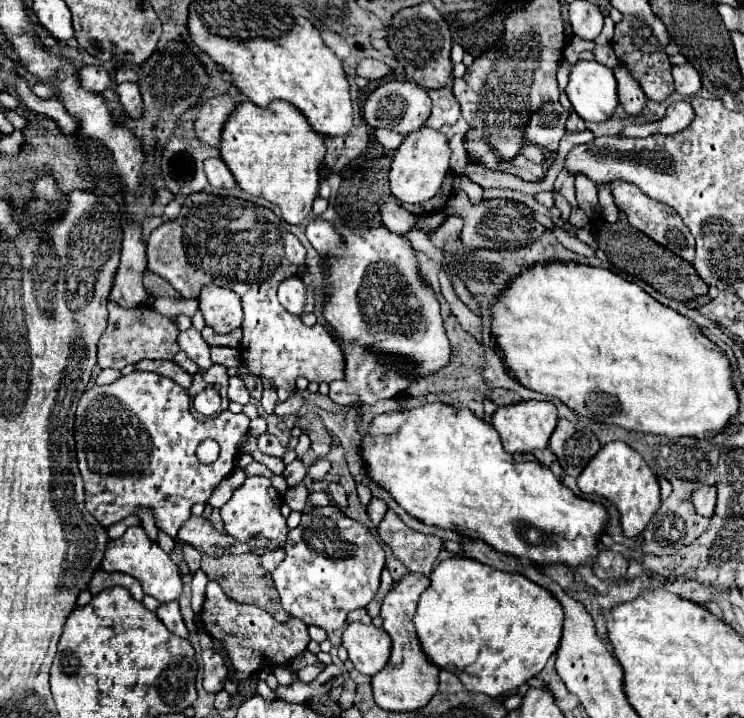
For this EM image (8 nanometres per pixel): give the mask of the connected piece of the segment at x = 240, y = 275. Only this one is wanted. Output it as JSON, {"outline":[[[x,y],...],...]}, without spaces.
{"outline":[[[196,192],[196,194],[190,194],[188,196],[188,200],[184,202],[184,206],[182,206],[182,212],[180,212],[180,216],[176,218],[176,220],[170,220],[170,222],[164,222],[162,226],[158,226],[152,234],[150,234],[150,240],[148,240],[148,246],[146,246],[146,254],[150,256],[150,260],[148,260],[148,270],[150,272],[154,272],[154,274],[158,274],[160,278],[166,278],[180,294],[182,294],[182,298],[198,298],[198,294],[200,294],[200,288],[202,286],[206,286],[206,284],[216,284],[216,286],[224,286],[224,288],[230,288],[230,290],[234,290],[238,296],[240,296],[240,300],[242,300],[242,308],[244,308],[244,322],[242,322],[242,332],[244,332],[244,336],[242,336],[242,344],[240,344],[240,356],[242,356],[242,364],[248,368],[248,372],[252,374],[252,376],[256,376],[256,378],[260,378],[260,380],[270,380],[272,382],[272,386],[276,388],[276,394],[278,394],[278,400],[286,400],[286,398],[290,398],[290,394],[296,394],[296,378],[300,378],[300,376],[304,376],[308,382],[316,382],[316,384],[322,384],[322,382],[334,382],[334,380],[342,380],[344,378],[344,374],[346,374],[346,358],[344,358],[344,350],[342,350],[342,346],[332,338],[332,334],[324,328],[324,326],[312,326],[312,328],[308,328],[308,326],[304,326],[302,322],[300,322],[300,318],[296,318],[296,316],[292,316],[292,314],[288,314],[284,308],[282,308],[282,304],[278,302],[278,298],[276,298],[276,290],[278,290],[278,286],[280,286],[280,282],[284,280],[284,278],[290,278],[290,276],[296,276],[296,274],[300,274],[302,272],[302,268],[306,266],[306,248],[300,244],[300,240],[290,232],[290,230],[286,230],[286,226],[284,226],[284,222],[270,210],[270,208],[264,208],[264,206],[256,206],[256,204],[252,204],[252,202],[246,202],[246,200],[240,200],[240,198],[224,198],[224,196],[214,196],[214,194],[208,194],[208,192]]]}

